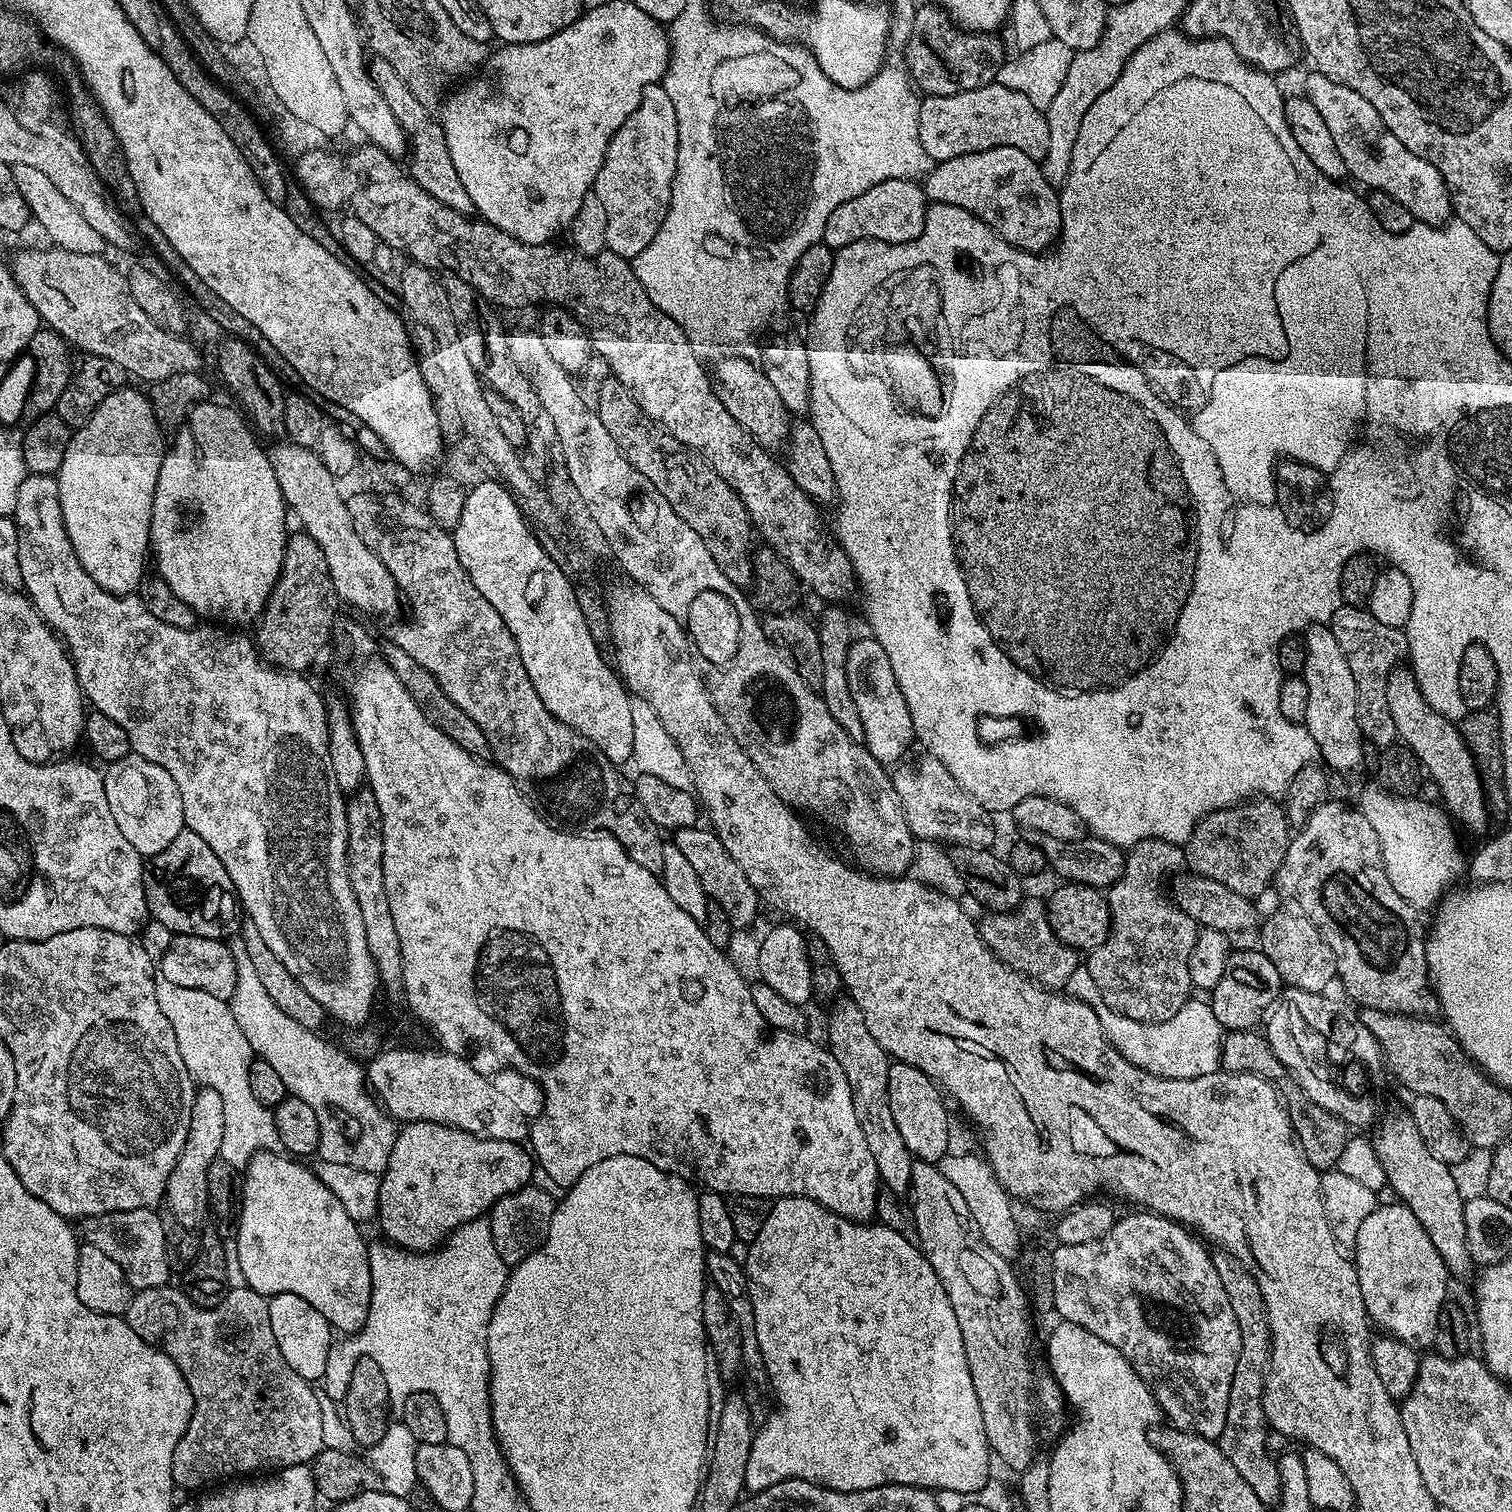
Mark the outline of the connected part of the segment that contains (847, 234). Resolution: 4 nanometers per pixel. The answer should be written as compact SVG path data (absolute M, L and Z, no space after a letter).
M890 178L886 182L878 182L878 186L870 186L866 194L858 194L858 198L842 202L842 206L838 206L834 209L834 214L826 218L823 244L835 250L850 246L850 242L863 240L877 240L887 244L910 243L920 235L926 225L924 192L920 186L914 180Z

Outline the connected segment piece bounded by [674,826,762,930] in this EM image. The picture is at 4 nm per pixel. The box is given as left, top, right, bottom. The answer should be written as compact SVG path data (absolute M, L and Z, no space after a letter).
M700 827L675 829L674 843L678 846L678 850L682 850L682 855L689 860L690 866L694 866L698 878L702 878L702 890L706 890L709 901L722 906L722 910L730 918L733 929L740 930L747 924L755 922L756 911L762 908L761 898L756 893L756 888L750 886L750 878L746 878L742 866L738 866L734 858L730 858L730 850L722 846L722 842L711 827Z

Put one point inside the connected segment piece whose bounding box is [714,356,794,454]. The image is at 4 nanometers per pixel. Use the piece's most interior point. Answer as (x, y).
(744, 390)

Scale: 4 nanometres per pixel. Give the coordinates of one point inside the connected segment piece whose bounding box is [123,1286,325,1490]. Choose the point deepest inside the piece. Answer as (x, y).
(251, 1411)

